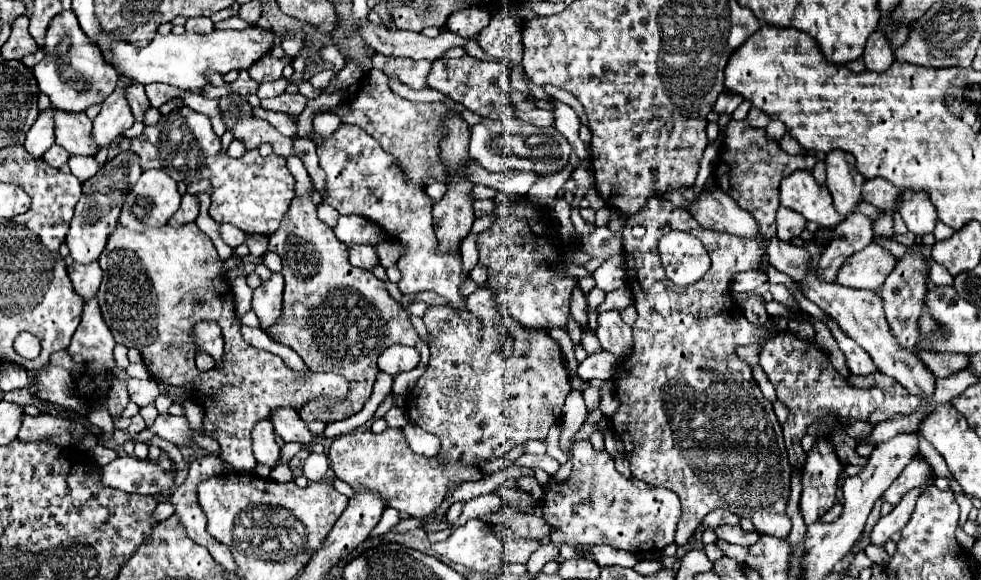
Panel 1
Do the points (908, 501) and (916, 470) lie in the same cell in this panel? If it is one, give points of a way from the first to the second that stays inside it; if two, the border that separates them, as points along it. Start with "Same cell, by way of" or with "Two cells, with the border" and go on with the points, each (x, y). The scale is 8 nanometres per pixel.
Two cells, with the border (894, 506), (900, 503), (904, 494), (907, 494), (910, 490), (917, 489), (918, 486), (925, 485), (932, 471)

